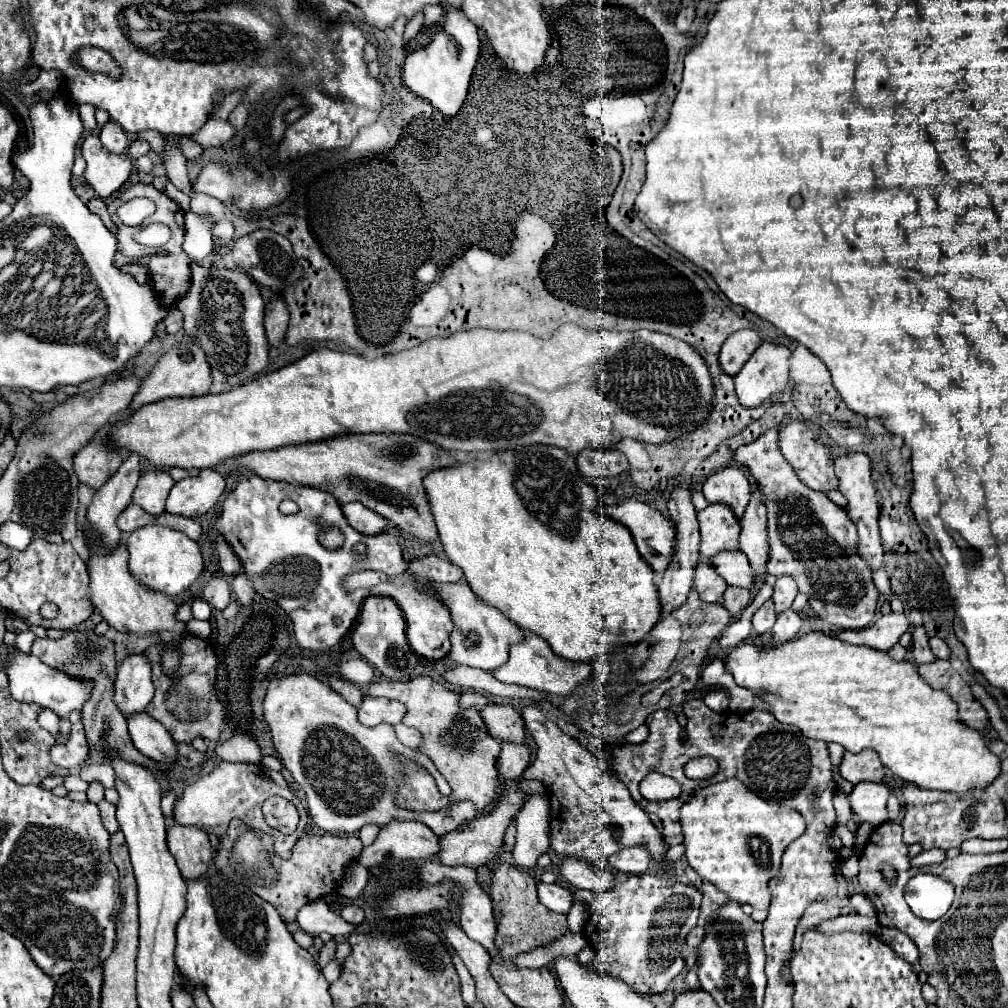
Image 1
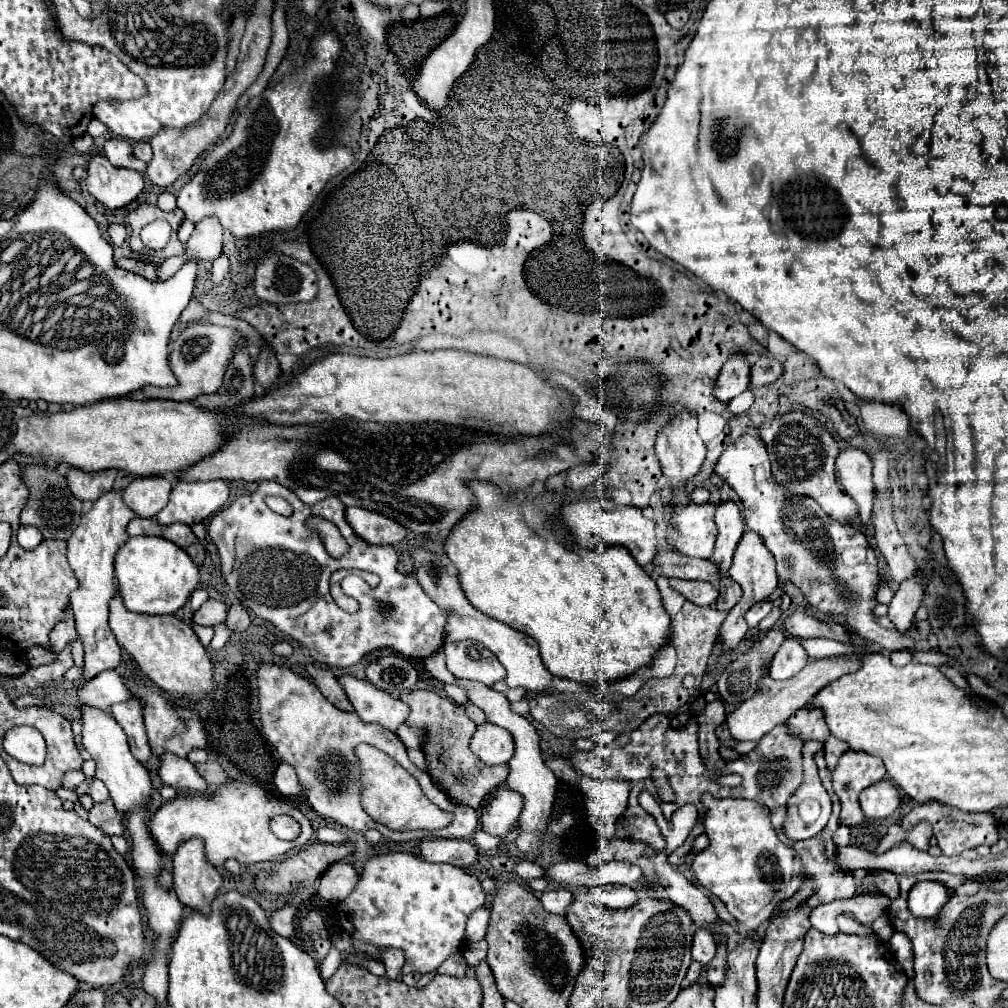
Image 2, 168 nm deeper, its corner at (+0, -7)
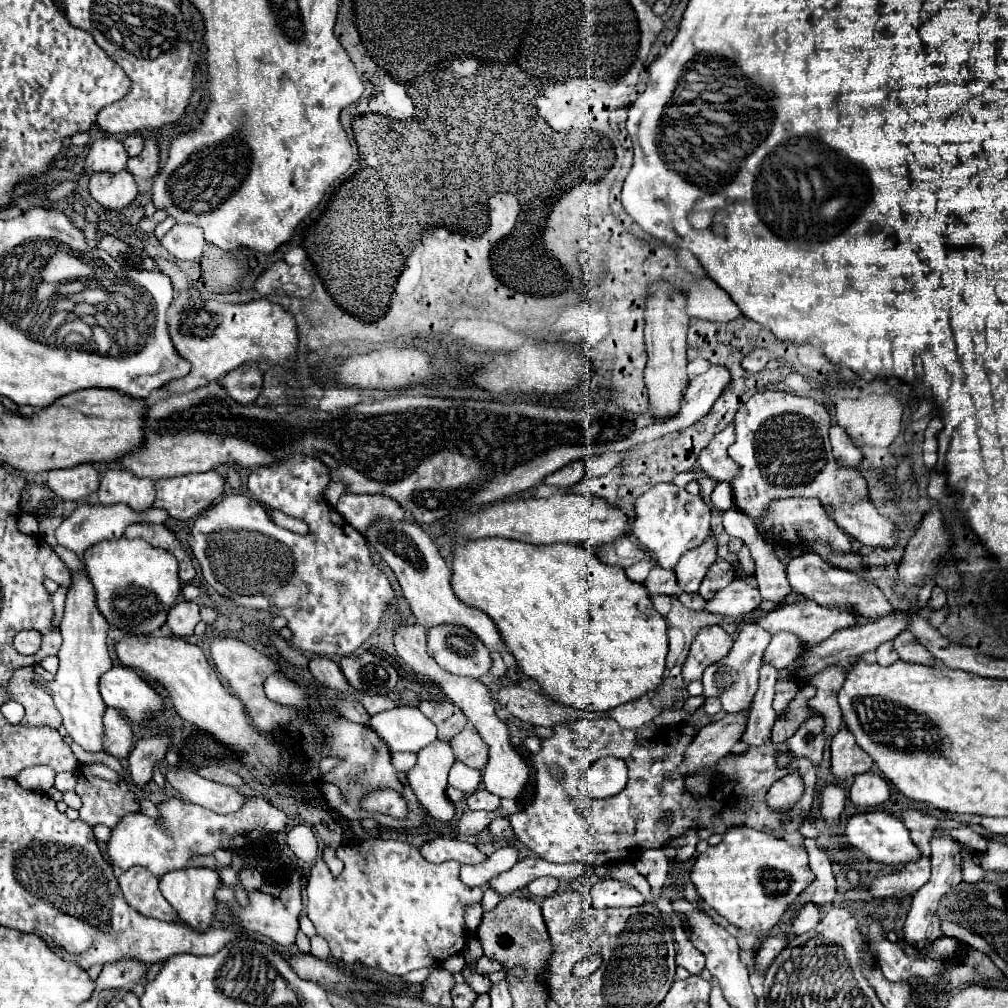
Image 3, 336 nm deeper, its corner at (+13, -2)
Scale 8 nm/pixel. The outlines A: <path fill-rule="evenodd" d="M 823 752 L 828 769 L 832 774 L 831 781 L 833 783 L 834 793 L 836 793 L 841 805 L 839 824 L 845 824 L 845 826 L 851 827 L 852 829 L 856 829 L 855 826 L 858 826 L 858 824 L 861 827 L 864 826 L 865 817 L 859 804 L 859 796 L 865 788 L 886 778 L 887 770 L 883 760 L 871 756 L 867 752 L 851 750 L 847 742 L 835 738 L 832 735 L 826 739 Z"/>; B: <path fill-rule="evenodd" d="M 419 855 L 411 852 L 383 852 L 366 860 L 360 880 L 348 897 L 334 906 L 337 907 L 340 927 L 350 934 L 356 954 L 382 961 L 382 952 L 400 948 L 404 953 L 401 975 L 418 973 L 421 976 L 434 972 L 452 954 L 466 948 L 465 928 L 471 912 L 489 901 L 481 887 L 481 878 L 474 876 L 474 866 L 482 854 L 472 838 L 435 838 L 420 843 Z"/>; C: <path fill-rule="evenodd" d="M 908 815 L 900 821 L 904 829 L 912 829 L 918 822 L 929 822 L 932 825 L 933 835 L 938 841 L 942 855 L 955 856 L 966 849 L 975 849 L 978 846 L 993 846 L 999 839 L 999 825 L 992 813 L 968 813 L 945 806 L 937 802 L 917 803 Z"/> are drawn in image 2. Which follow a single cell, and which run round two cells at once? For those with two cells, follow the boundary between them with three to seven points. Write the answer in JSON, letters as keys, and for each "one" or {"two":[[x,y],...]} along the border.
{"A":{"two":[[848,748],[837,759],[832,774]]},"B":{"two":[[419,854],[430,862],[449,863],[473,871]]},"C":"one"}

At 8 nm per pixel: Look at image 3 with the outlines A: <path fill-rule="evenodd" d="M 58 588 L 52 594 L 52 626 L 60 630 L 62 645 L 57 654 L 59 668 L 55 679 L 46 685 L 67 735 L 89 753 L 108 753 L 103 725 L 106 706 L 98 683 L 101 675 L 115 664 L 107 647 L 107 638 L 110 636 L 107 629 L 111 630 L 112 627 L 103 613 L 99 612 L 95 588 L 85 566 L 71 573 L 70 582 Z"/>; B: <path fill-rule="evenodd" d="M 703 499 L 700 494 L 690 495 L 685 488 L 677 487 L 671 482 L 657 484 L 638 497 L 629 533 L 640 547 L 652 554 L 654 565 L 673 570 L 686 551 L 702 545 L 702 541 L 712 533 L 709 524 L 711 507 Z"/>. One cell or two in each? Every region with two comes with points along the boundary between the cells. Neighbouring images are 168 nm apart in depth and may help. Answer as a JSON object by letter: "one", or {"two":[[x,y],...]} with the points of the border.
{"A":{"two":[[66,585],[63,614],[57,628]]},"B":"one"}

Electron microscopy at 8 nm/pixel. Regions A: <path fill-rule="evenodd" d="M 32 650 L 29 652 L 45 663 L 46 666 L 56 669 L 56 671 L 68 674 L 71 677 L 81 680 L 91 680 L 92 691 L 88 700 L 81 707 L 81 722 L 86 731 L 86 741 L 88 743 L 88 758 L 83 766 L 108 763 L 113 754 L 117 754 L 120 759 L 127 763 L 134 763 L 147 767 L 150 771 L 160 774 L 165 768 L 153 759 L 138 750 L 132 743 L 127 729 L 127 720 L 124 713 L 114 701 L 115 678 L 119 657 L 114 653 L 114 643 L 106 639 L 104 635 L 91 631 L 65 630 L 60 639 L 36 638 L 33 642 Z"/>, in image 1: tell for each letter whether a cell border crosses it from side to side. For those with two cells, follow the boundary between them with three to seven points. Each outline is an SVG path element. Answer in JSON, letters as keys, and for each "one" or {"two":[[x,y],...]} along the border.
{"A":"one"}

